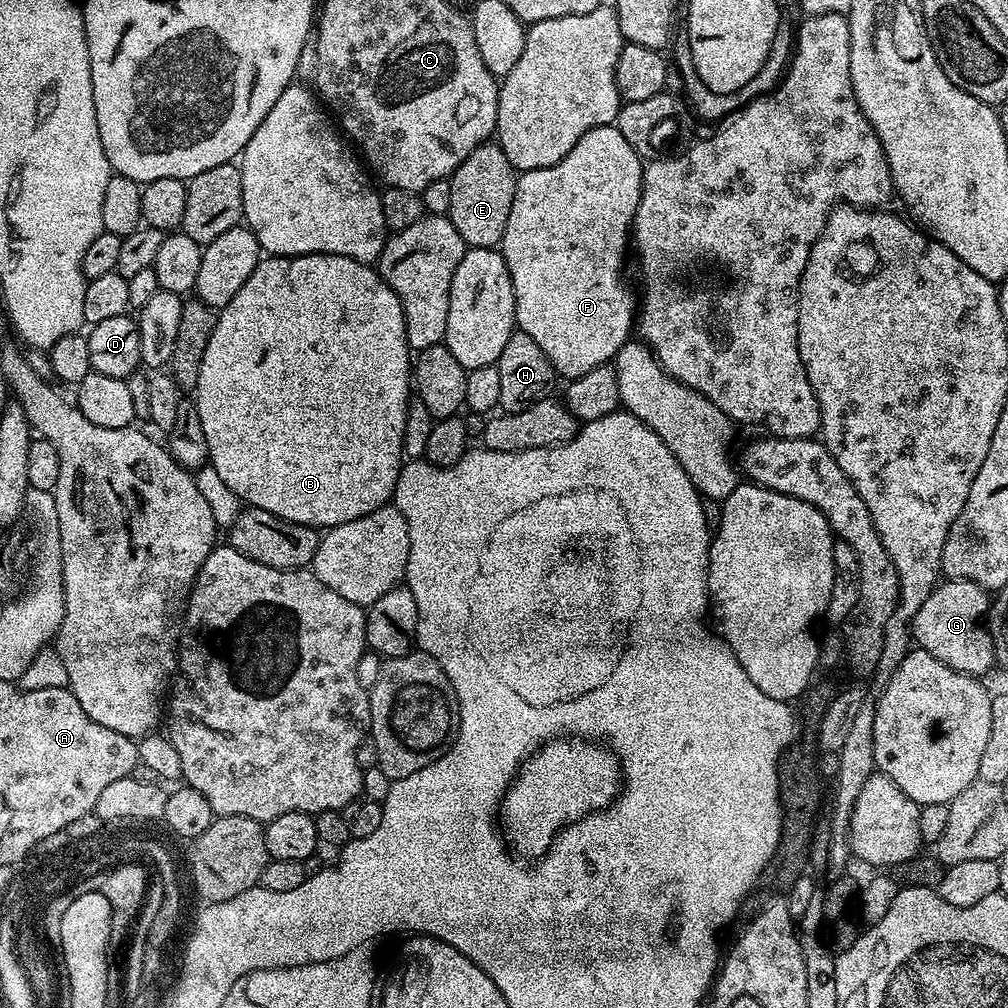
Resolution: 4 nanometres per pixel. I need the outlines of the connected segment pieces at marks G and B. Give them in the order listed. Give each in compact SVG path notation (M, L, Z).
M945 579L937 583L930 598L922 602L922 610L918 610L912 619L915 647L967 676L987 677L987 672L996 664L992 639L986 627L989 603L989 593L969 580Z
M338 254L268 256L261 259L254 274L246 278L246 286L230 298L225 308L219 309L216 325L202 357L194 401L208 443L207 463L247 507L266 510L266 514L317 530L354 522L354 518L362 518L392 500L404 456L402 434L406 430L406 410L413 380L414 356L406 338L402 302L398 302L398 294L390 290L373 265Z

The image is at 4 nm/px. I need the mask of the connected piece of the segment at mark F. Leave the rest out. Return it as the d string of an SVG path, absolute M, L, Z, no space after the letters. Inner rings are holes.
M613 125L598 126L582 138L554 166L546 166L538 170L521 172L516 178L516 189L514 190L514 206L510 206L510 218L506 222L506 230L498 245L499 251L504 254L504 261L508 267L508 273L512 279L512 289L516 299L516 328L525 332L534 342L538 342L542 354L550 358L553 370L561 377L568 380L576 380L582 374L590 374L600 364L607 364L618 354L620 347L628 343L634 332L634 321L638 316L638 300L628 293L624 280L620 277L620 271L624 268L624 251L630 248L630 233L633 231L636 222L636 211L638 210L638 198L642 192L642 178L644 177L645 161L622 138L622 134Z

